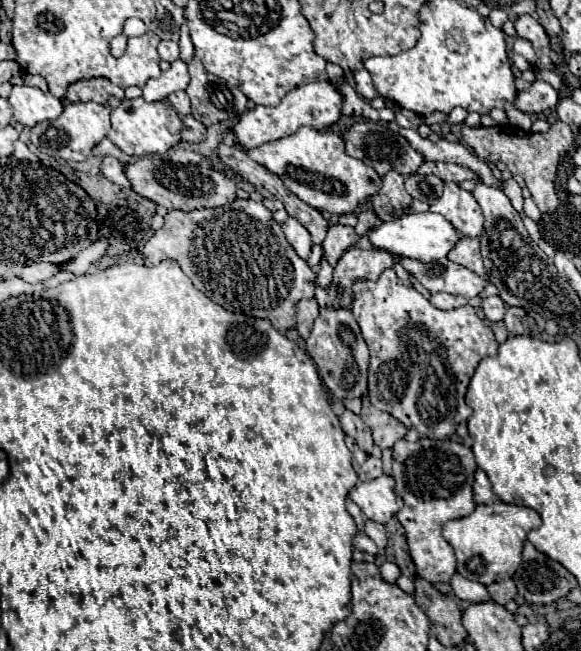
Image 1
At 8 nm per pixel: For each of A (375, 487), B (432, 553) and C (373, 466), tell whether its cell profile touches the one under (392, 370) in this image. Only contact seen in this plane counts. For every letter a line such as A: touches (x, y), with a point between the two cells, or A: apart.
A: apart
B: touches (435, 438)
C: apart

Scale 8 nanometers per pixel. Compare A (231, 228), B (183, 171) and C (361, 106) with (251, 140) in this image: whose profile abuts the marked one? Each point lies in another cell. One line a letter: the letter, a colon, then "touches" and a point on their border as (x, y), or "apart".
A: apart
B: apart
C: touches (343, 99)

